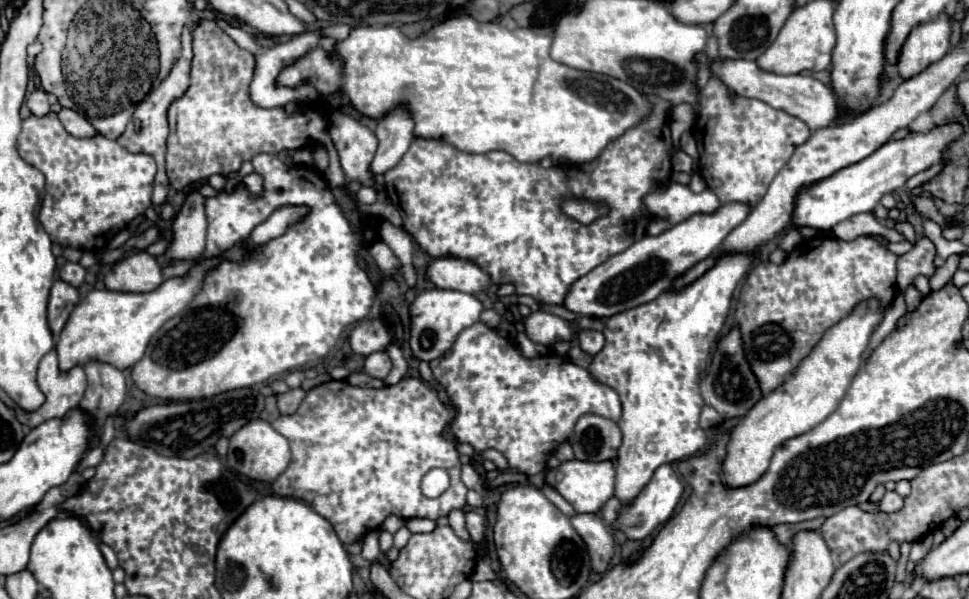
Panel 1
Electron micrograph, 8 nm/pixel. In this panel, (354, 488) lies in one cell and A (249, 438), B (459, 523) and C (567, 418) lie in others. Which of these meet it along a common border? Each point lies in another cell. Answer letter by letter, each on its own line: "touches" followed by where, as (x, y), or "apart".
A: touches (289, 448)
B: touches (454, 509)
C: touches (457, 410)

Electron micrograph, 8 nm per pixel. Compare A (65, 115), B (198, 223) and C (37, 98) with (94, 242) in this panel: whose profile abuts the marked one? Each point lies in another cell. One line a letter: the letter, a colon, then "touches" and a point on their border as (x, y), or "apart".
A: touches (69, 132)
B: apart
C: touches (38, 116)

